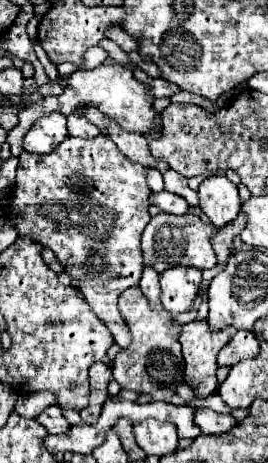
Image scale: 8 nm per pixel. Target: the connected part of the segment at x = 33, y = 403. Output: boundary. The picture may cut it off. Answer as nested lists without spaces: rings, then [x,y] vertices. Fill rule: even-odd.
[[[36,392],[36,394],[24,394],[24,396],[18,396],[18,402],[16,402],[16,408],[22,416],[30,416],[30,418],[36,418],[44,408],[48,406],[54,406],[56,400],[50,392]]]

